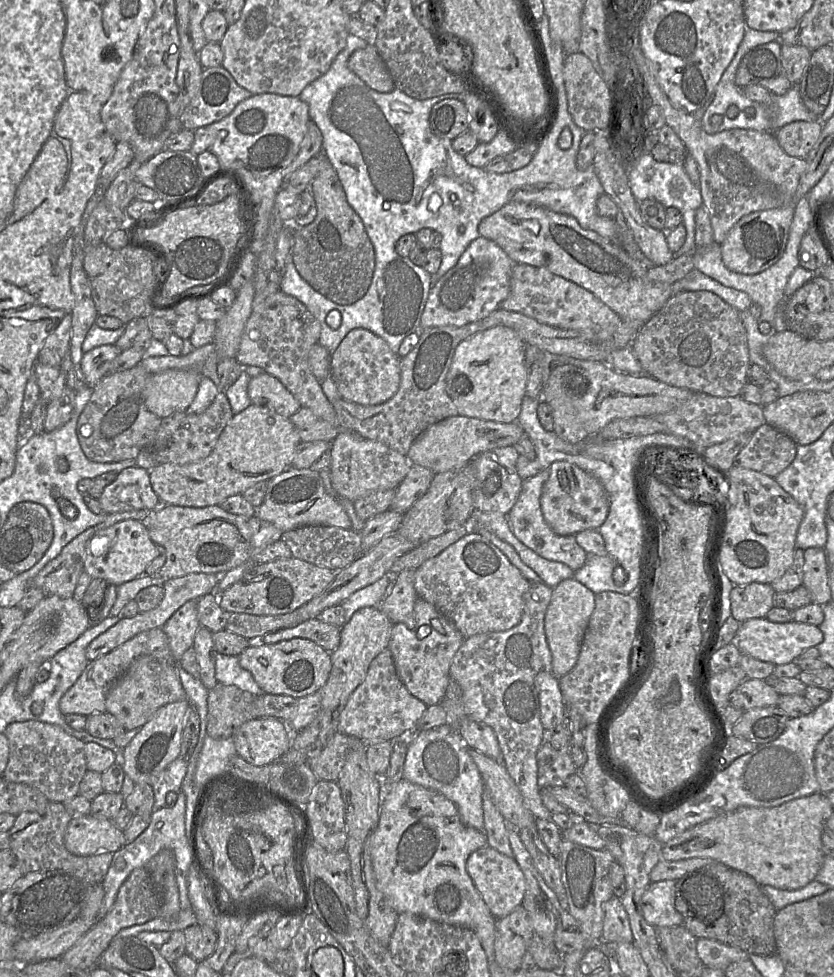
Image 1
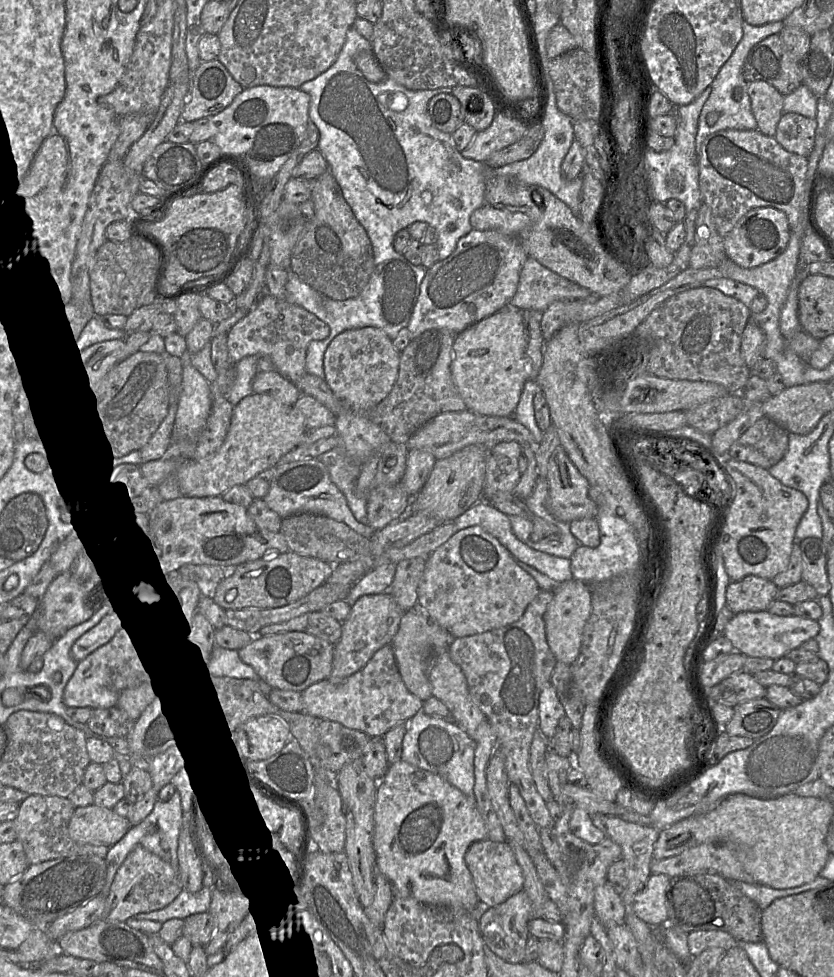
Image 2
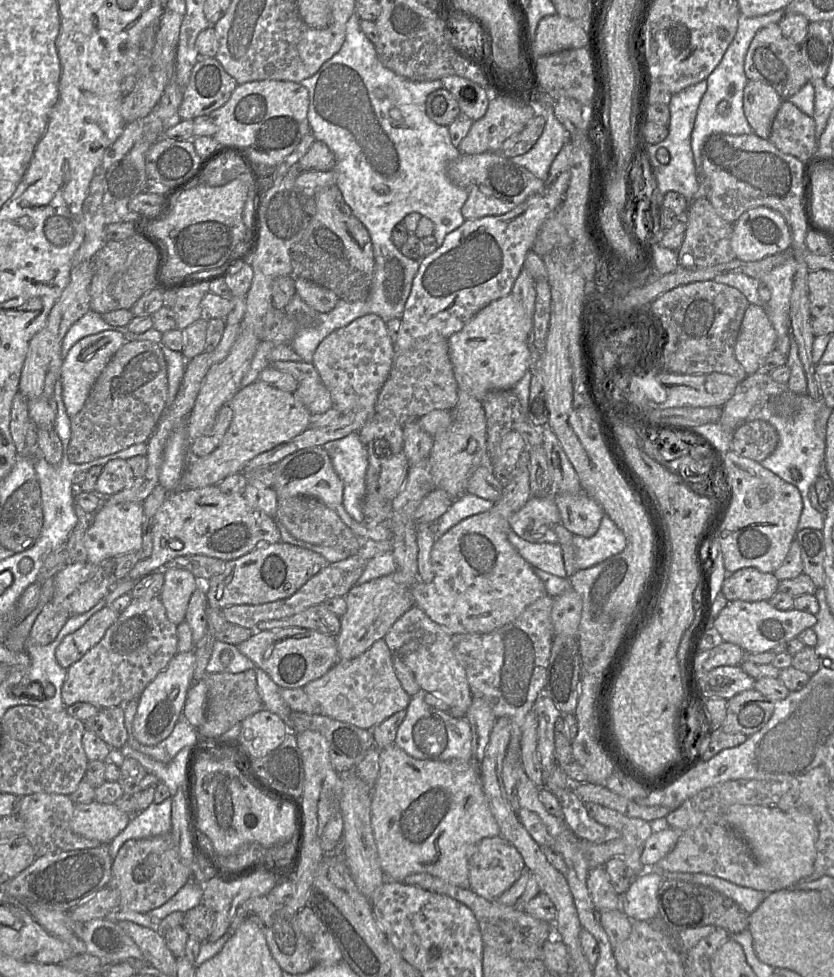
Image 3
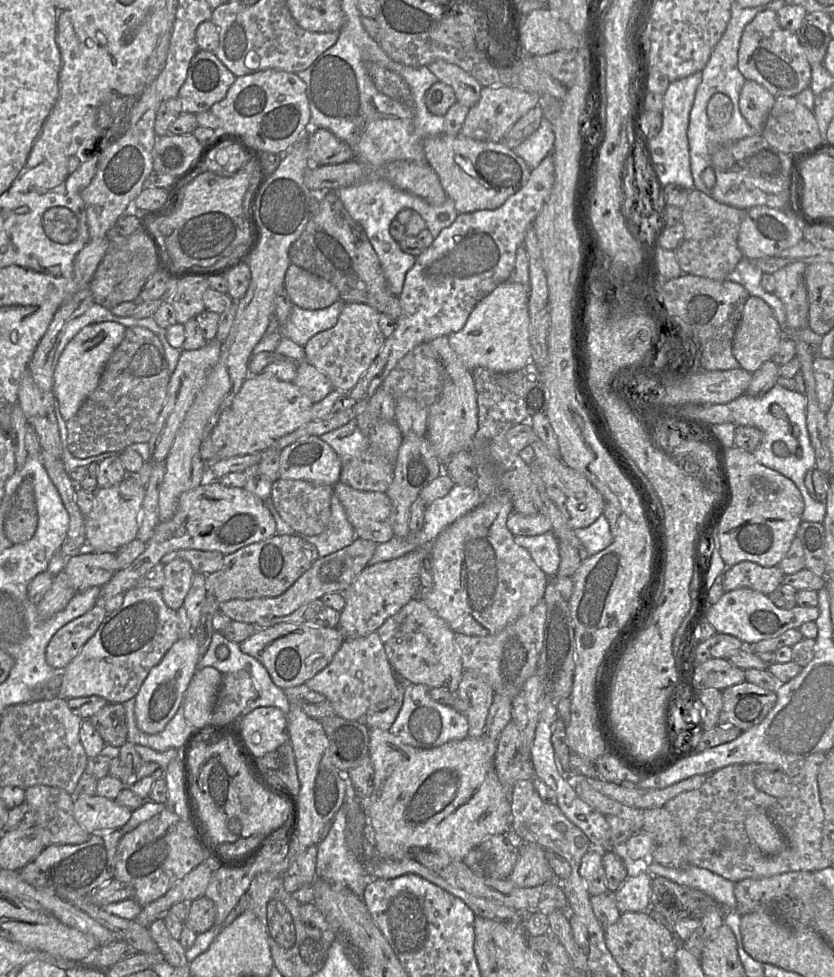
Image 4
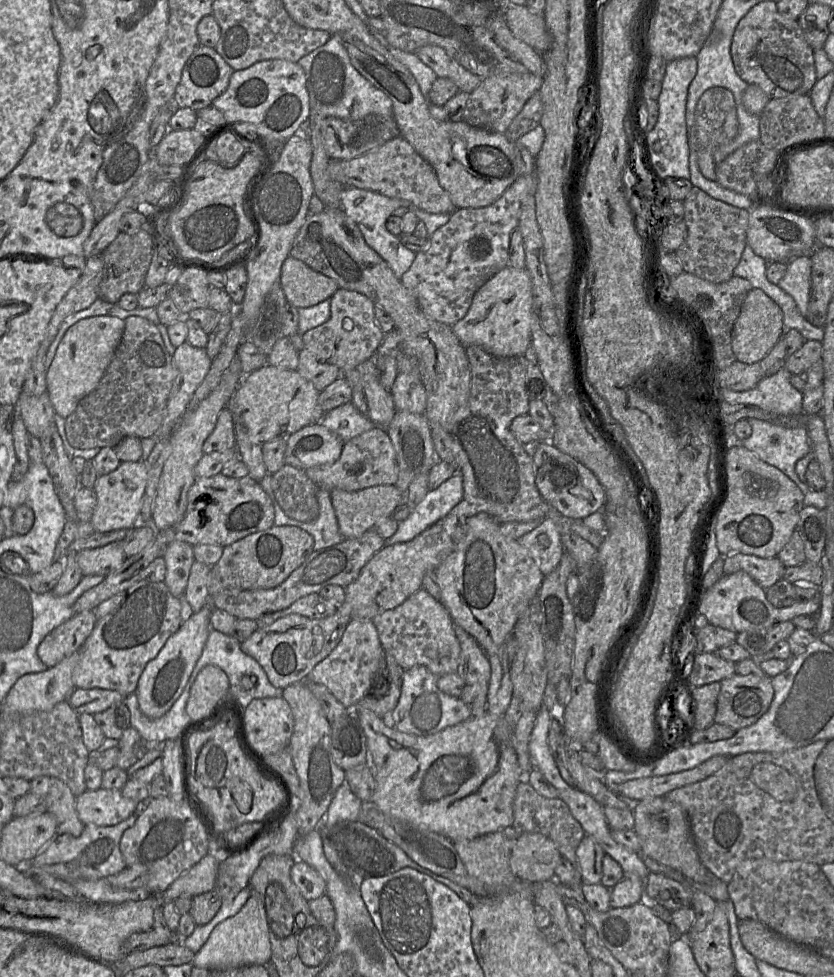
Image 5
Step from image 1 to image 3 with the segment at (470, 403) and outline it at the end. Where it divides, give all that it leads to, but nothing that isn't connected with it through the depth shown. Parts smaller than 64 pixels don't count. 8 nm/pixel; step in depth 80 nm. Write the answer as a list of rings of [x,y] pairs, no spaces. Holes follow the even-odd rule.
[[[512,294],[480,310],[461,331],[447,338],[459,389],[480,402],[490,390],[513,389],[532,367],[528,345],[531,328],[531,320]]]

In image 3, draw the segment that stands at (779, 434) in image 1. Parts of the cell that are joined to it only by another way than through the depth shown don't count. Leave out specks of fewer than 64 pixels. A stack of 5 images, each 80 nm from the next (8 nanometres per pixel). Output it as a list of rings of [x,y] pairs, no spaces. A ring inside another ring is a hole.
[[[756,419],[746,421],[734,431],[731,450],[760,463],[775,451],[778,443],[779,435],[775,427]]]

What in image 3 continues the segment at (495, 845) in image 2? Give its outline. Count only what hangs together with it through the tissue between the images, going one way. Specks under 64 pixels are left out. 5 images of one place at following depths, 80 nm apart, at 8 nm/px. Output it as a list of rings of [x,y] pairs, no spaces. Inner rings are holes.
[[[501,835],[483,838],[472,849],[469,860],[470,888],[479,896],[493,901],[508,890],[526,869],[524,859],[516,847]]]

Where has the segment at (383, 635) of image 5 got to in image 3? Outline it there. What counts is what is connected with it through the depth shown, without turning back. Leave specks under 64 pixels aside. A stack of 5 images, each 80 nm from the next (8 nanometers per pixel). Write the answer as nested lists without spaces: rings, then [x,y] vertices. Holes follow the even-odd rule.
[[[413,605],[409,610],[407,610],[390,628],[390,630],[387,632],[387,634],[384,636],[384,640],[386,642],[386,644],[388,645],[391,653],[392,653],[392,663],[393,663],[393,655],[397,655],[401,658],[401,660],[412,670],[415,679],[417,681],[417,683],[420,685],[420,687],[422,688],[422,690],[424,692],[431,692],[434,693],[438,696],[440,696],[441,698],[443,698],[445,700],[445,702],[448,704],[449,706],[449,713],[454,716],[454,717],[458,717],[458,718],[465,718],[466,712],[469,709],[472,700],[473,700],[473,696],[470,690],[470,686],[466,677],[466,672],[464,670],[464,668],[462,667],[462,665],[460,664],[460,662],[458,661],[458,659],[456,658],[456,655],[454,653],[454,649],[453,649],[453,642],[452,642],[452,635],[446,630],[444,629],[441,625],[439,625],[438,623],[434,622],[429,616],[426,615],[426,613],[419,608],[417,605]]]

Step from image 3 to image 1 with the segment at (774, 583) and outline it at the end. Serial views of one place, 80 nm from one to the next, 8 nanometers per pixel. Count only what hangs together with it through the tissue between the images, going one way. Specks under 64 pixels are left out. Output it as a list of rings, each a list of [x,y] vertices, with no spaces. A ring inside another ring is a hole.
[[[769,583],[734,585],[730,592],[732,616],[740,623],[751,618],[766,617],[774,607],[775,593]]]

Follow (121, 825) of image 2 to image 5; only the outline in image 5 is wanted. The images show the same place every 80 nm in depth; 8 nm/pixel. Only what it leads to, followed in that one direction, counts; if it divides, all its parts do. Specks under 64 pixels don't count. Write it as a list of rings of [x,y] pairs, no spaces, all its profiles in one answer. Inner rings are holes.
[[[103,789],[86,790],[76,797],[75,809],[80,821],[86,824],[97,826],[113,826],[126,820],[136,809],[138,803],[122,795],[121,790]]]

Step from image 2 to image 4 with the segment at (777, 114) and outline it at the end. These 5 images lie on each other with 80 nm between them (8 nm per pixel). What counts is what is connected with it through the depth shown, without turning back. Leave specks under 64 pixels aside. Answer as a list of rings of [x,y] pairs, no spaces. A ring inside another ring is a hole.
[[[746,80],[740,93],[739,106],[743,117],[757,134],[762,133],[775,100],[762,85]]]

